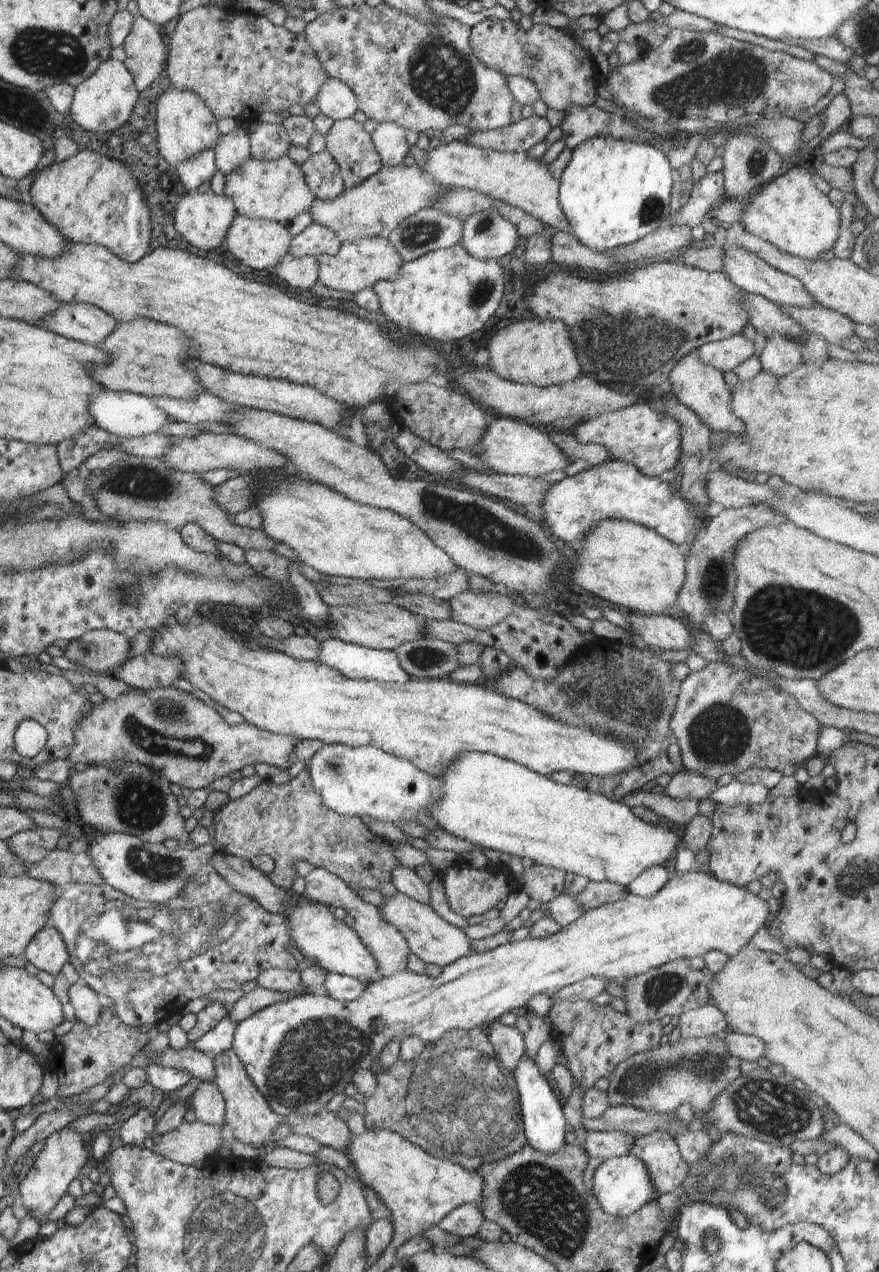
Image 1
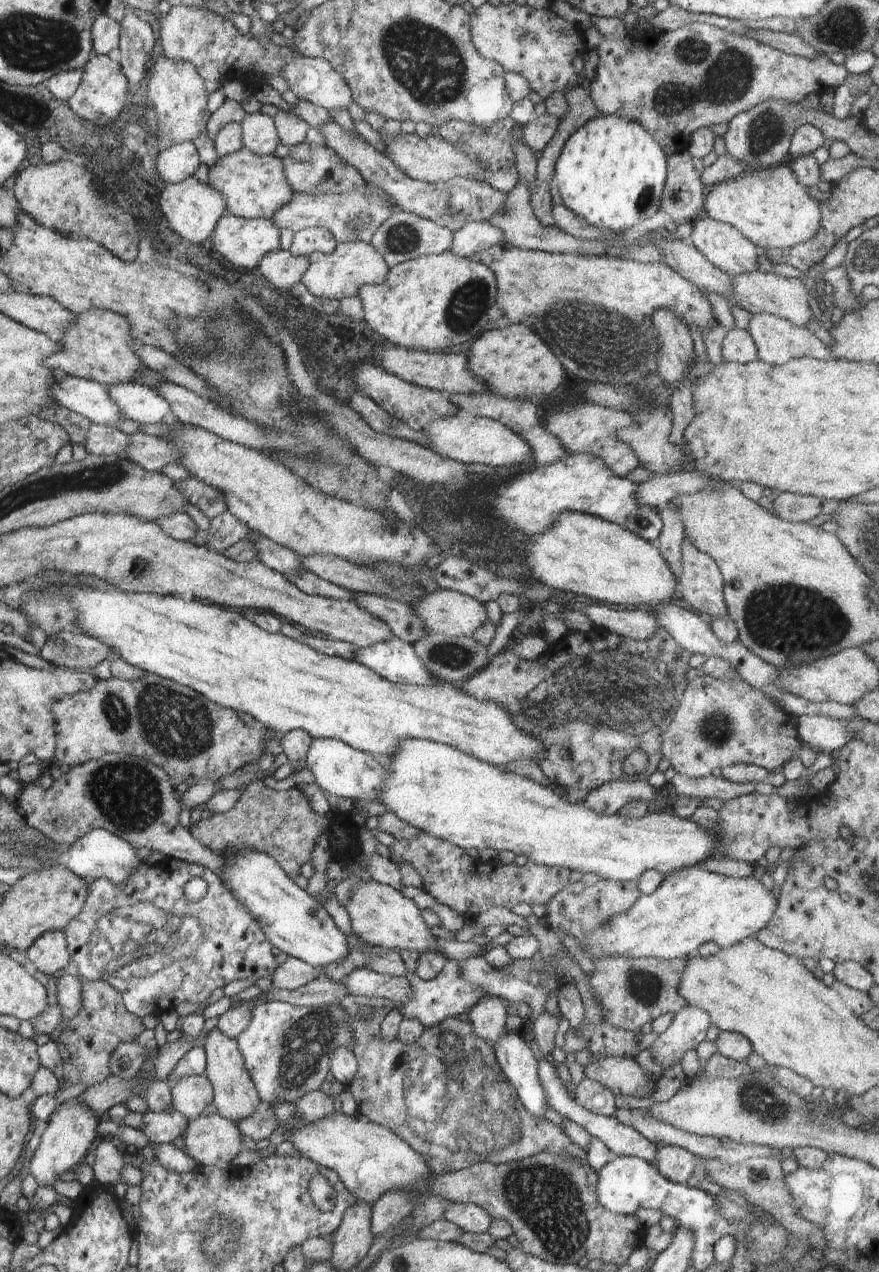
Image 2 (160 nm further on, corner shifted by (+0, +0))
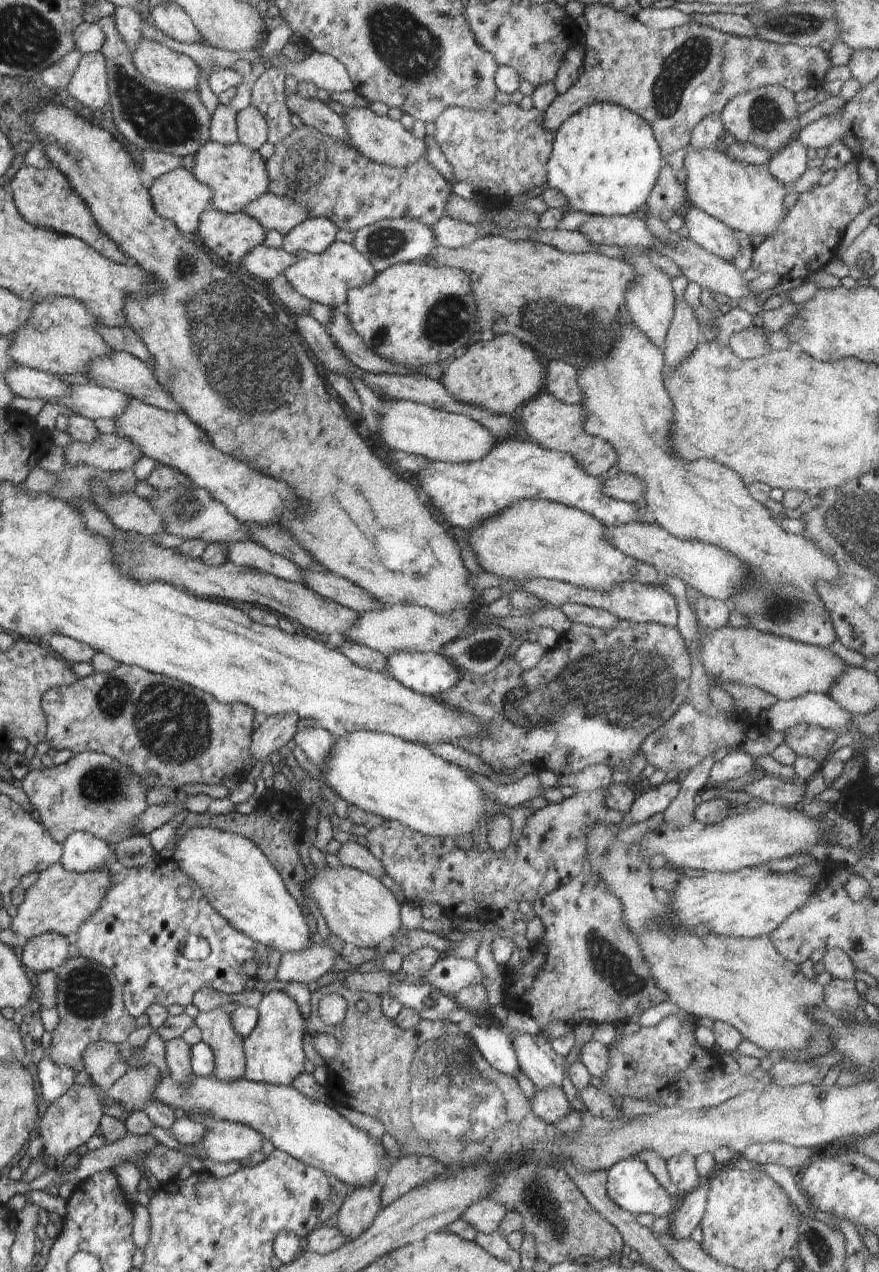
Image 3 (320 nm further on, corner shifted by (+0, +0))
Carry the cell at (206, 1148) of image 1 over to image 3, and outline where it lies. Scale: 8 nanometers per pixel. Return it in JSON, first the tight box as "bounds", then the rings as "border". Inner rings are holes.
{"bounds":[200,1120,263,1164],"border":[[[226,1120],[214,1121],[212,1126],[208,1127],[202,1142],[200,1142],[205,1149],[203,1160],[210,1160],[220,1164],[240,1162],[262,1149],[262,1139],[263,1137],[254,1128],[247,1125]]]}

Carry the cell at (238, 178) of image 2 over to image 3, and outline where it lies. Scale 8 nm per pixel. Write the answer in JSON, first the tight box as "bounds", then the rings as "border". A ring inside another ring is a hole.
{"bounds":[191,140,270,214],"border":[[[209,140],[194,156],[191,174],[212,190],[211,207],[228,214],[244,213],[244,206],[252,204],[252,200],[256,200],[258,196],[268,193],[270,182],[266,172],[266,161],[258,152],[249,150],[241,143],[223,146]]]}

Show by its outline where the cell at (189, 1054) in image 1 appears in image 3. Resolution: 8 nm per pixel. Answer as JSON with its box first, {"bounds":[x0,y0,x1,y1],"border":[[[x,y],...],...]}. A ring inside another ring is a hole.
{"bounds":[84,1041,130,1094],"border":[[[106,1041],[96,1042],[84,1050],[84,1070],[106,1094],[130,1069],[128,1062],[120,1056],[120,1048]]]}

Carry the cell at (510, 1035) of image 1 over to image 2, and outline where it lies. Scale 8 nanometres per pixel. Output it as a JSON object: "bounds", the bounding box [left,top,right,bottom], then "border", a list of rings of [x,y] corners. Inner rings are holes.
{"bounds":[465,996,508,1044],"border":[[[484,996],[468,1010],[465,1019],[474,1028],[476,1036],[490,1044],[496,1044],[502,1034],[508,1034],[507,1010],[507,1004],[502,999]]]}

